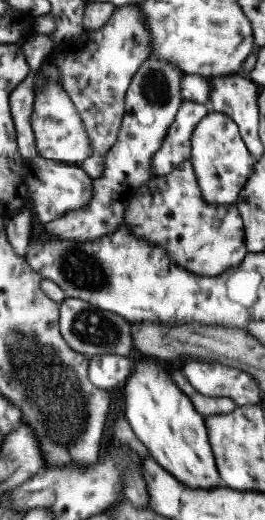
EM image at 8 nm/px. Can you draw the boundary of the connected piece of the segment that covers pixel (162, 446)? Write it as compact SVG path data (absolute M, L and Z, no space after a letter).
M142 358L136 359L122 387L124 419L136 439L146 447L149 456L172 477L192 489L218 487L218 473L203 417L195 410L188 396L176 387L168 370Z

